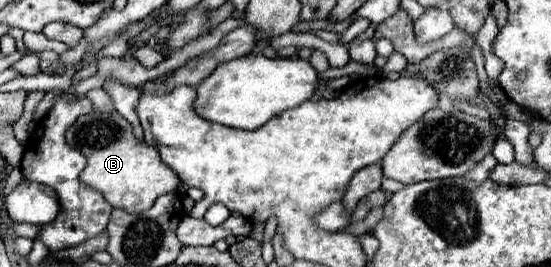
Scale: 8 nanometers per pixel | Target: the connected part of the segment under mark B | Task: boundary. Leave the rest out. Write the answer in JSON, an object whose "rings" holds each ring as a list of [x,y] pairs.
{"rings":[[[118,112],[80,116],[66,132],[66,140],[88,158],[88,166],[80,174],[80,180],[102,192],[114,208],[140,214],[148,210],[158,196],[178,190],[180,178],[160,160],[158,148],[138,140],[132,124],[128,124]]]}

